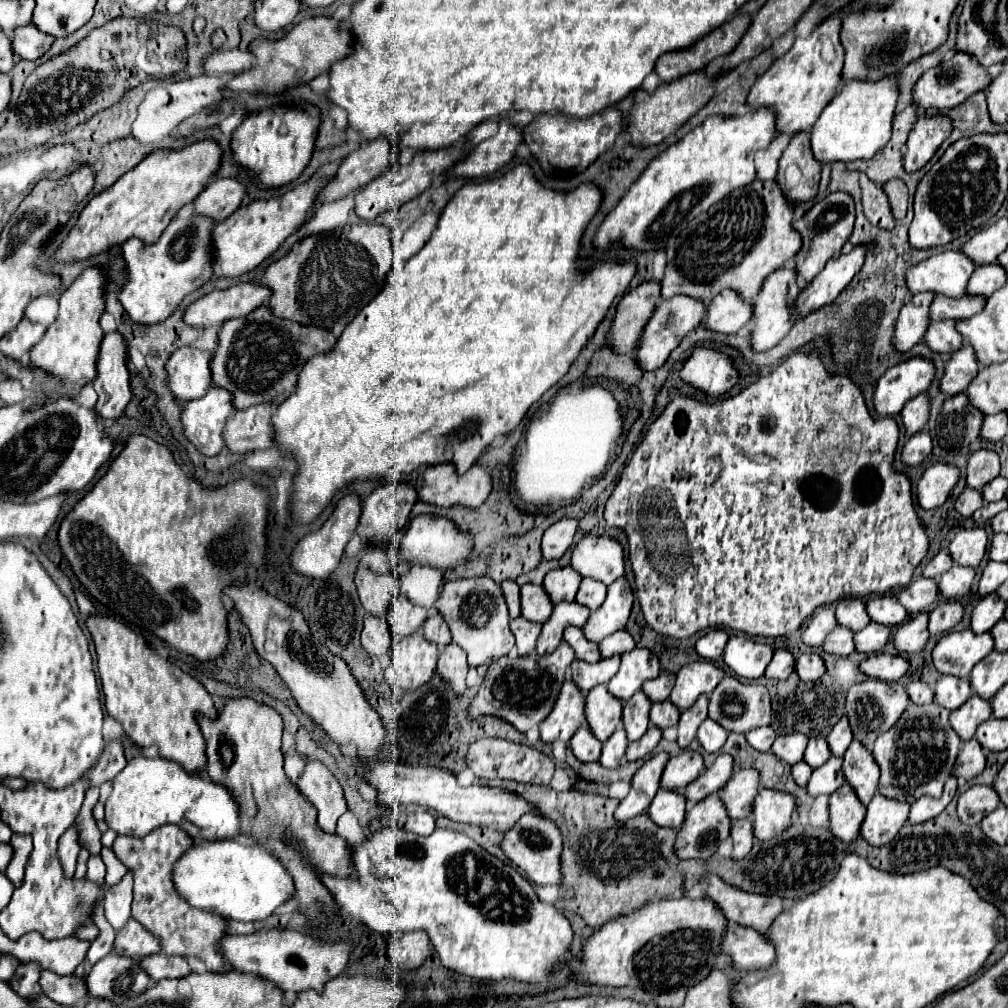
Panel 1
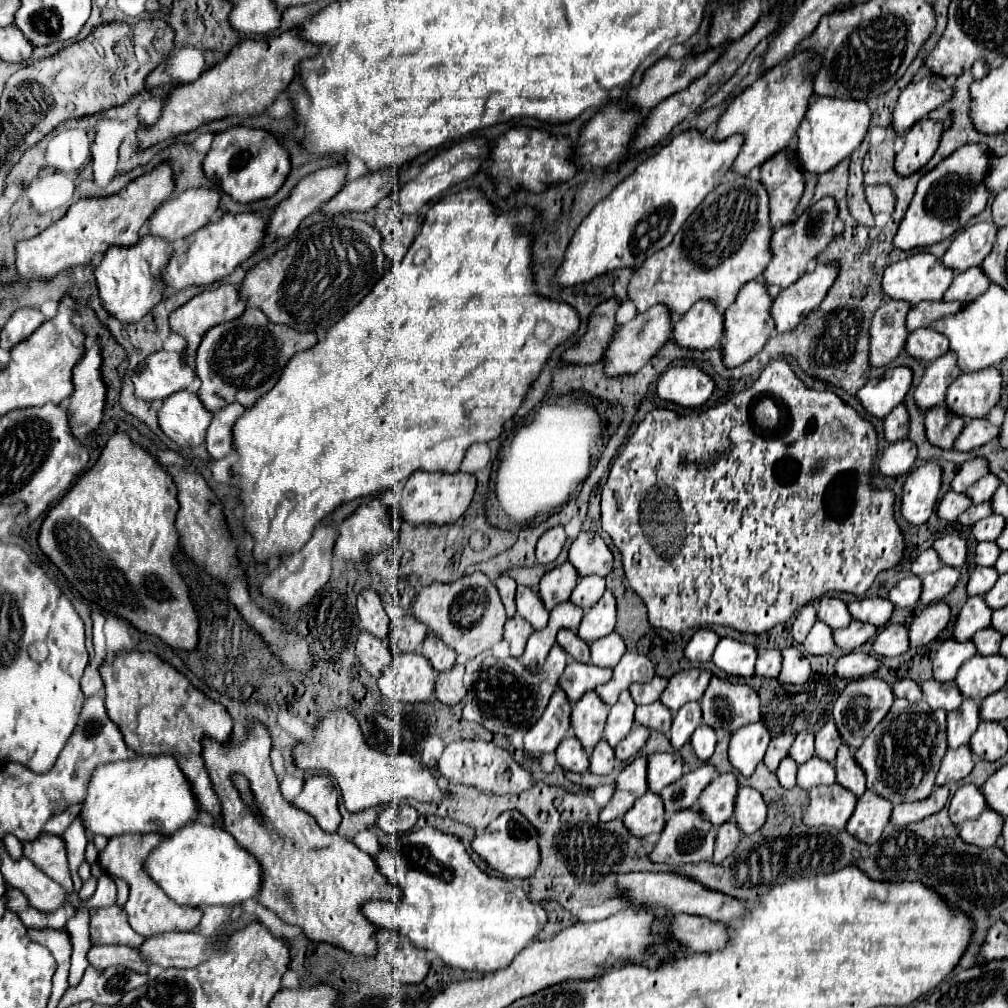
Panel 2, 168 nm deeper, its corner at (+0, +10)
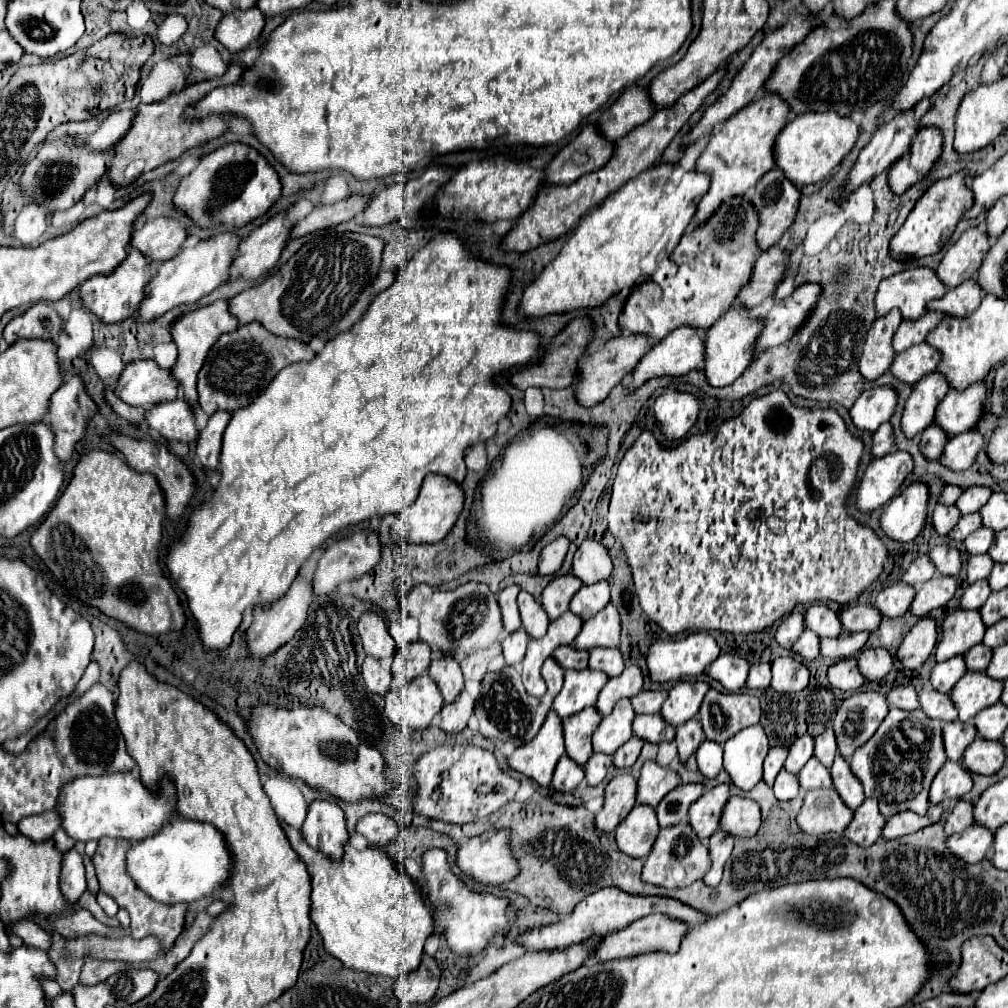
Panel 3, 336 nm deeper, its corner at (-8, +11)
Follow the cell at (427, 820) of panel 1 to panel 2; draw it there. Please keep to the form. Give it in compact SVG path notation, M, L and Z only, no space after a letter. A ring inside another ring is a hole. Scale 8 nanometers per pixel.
M388 806L376 820L376 826L386 832L386 834L398 834L398 832L408 832L412 828L412 812L414 812L414 824L418 820L418 812L412 810L412 806Z

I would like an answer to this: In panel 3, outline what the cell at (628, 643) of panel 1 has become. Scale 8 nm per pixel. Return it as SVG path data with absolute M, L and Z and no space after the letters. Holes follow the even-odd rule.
M592 649L590 651L590 661L588 661L588 667L594 669L594 671L602 671L606 673L610 679L620 675L624 671L624 661L622 661L622 655L618 649Z

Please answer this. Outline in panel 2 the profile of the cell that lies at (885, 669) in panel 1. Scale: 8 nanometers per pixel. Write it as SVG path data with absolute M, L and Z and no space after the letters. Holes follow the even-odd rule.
M848 652L836 662L836 674L846 680L856 680L874 674L882 666L880 658L866 652Z

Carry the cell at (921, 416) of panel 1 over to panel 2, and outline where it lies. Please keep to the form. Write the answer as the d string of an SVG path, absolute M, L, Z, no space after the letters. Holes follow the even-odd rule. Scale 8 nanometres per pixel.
M898 404L884 420L884 436L888 442L906 438L910 432L910 416L906 404Z

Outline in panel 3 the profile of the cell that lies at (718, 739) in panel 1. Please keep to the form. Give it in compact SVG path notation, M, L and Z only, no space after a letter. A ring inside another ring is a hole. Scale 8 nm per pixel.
M704 741L696 751L696 761L698 771L706 779L718 777L718 773L722 771L722 745L716 745L714 741Z

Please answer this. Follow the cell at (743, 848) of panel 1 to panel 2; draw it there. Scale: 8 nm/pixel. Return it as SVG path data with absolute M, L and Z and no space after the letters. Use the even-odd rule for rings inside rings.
M728 820L724 822L720 828L718 828L718 834L716 834L716 848L714 848L714 862L722 862L728 854L732 854L738 846L742 838L742 832L738 830L736 822Z

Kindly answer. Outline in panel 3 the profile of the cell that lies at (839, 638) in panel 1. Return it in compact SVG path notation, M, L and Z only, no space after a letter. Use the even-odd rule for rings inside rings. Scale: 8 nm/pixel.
M804 631L798 639L796 645L790 647L792 653L798 653L804 659L816 659L818 657L818 649L820 649L820 637L812 631Z

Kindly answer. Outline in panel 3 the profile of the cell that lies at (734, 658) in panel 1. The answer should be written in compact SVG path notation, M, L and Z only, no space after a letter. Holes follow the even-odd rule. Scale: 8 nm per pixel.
M720 655L708 669L706 675L718 683L722 683L722 687L730 693L738 691L744 687L746 677L748 677L748 661L742 657L734 657L734 655Z

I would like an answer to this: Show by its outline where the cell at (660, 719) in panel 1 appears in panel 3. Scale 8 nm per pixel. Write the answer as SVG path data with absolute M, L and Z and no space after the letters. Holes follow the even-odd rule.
M636 715L632 721L632 735L642 741L660 745L662 741L674 739L674 727L664 723L660 715Z

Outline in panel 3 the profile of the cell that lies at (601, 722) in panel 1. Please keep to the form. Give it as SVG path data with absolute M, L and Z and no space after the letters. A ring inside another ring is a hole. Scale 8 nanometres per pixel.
M588 707L568 719L562 719L564 729L564 747L566 755L572 757L578 765L584 765L588 757L592 755L592 733L600 725L602 717L596 711L596 707Z

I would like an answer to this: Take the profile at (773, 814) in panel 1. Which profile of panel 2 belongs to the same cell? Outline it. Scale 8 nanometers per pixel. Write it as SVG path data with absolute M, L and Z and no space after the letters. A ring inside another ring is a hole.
M750 786L740 788L736 798L736 810L734 810L734 822L740 826L744 834L754 834L764 826L768 814L768 806L758 790L752 790Z

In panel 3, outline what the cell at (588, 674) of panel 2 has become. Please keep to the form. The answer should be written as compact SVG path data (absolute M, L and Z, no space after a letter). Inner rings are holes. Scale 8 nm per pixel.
M568 669L564 675L564 687L556 697L552 709L558 713L560 719L564 719L580 713L586 707L592 707L606 681L608 677L604 673L596 673L592 669Z

